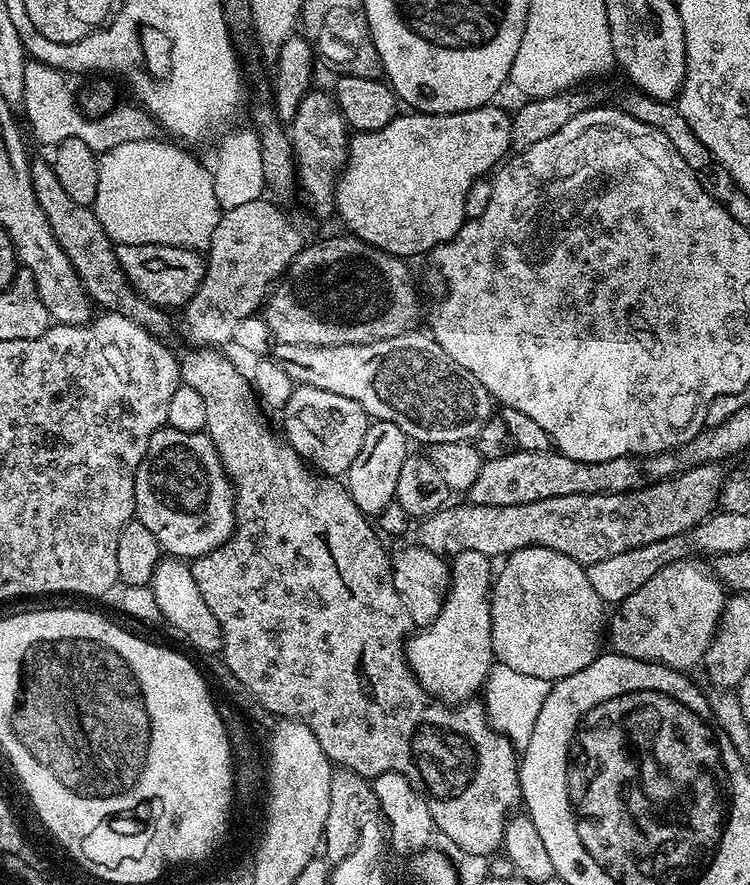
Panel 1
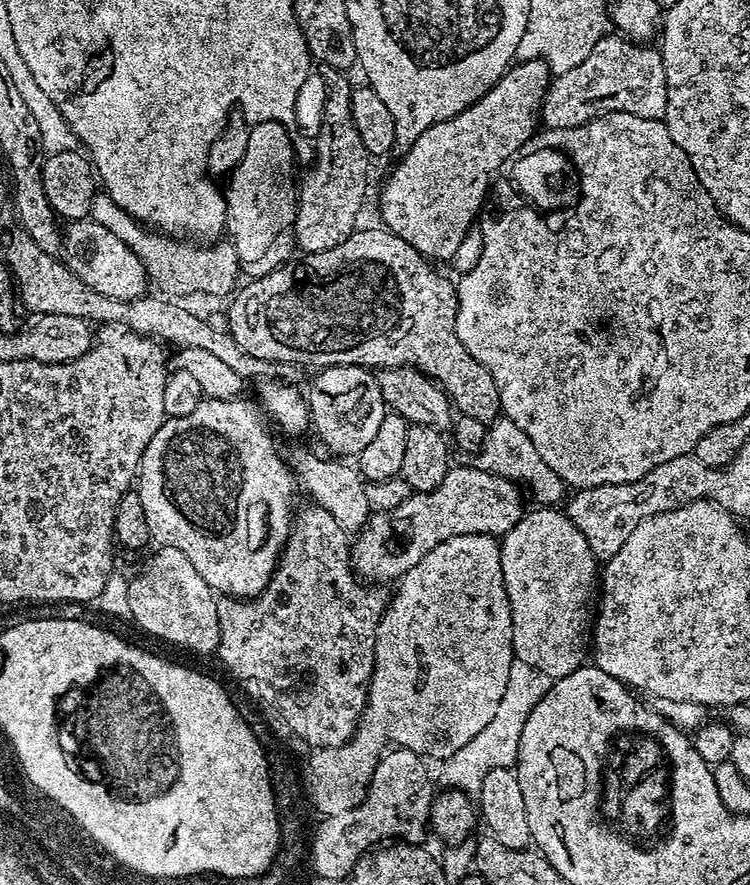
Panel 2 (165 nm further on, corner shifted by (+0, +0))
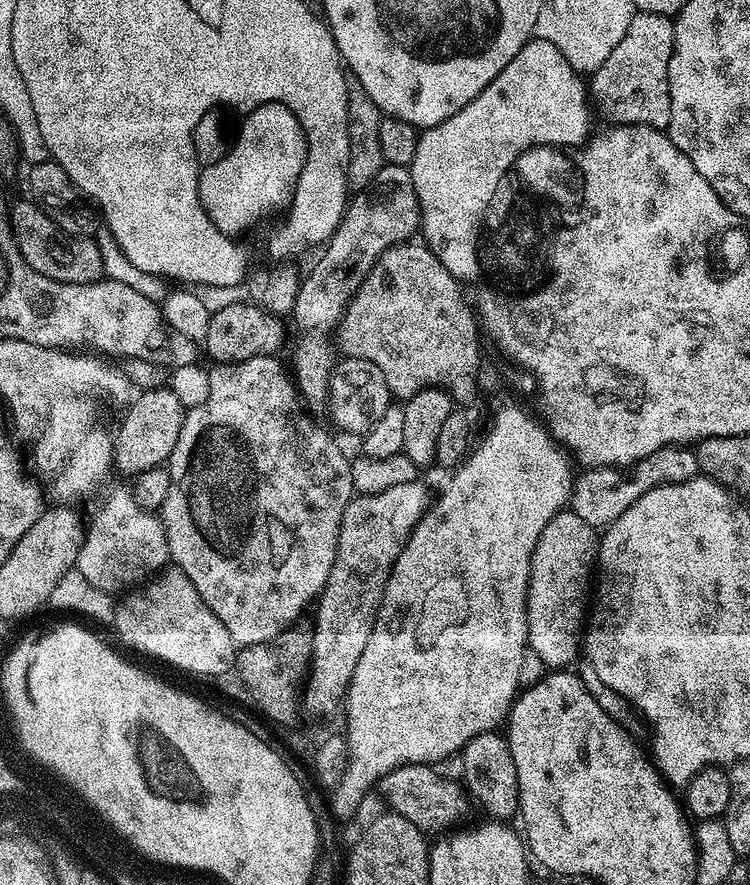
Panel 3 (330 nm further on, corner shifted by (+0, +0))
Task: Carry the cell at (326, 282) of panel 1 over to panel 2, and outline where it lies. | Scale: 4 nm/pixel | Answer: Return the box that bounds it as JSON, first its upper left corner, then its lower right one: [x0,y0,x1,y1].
[226,226,501,426]

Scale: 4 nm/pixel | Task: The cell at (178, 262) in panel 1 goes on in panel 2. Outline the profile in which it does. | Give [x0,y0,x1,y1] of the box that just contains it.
[62,218,150,302]

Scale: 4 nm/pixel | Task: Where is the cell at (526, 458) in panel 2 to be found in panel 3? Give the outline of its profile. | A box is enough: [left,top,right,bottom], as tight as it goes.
[570,444,701,530]

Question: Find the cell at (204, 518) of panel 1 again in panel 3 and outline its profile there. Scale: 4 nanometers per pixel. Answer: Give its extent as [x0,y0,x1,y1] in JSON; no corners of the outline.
[162,355,354,646]

